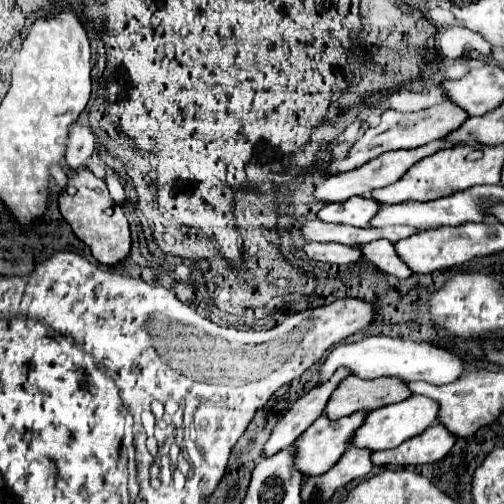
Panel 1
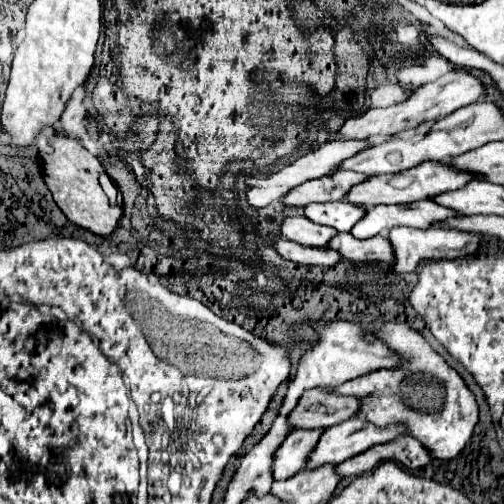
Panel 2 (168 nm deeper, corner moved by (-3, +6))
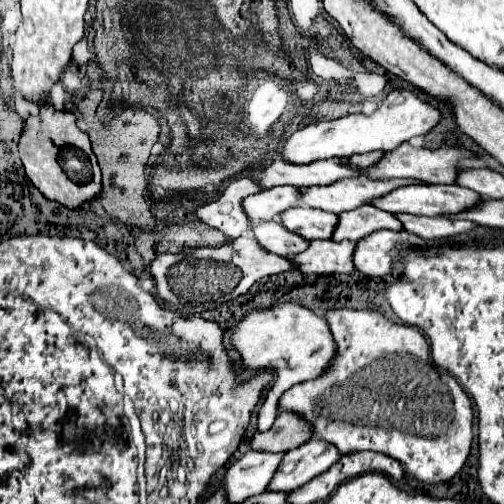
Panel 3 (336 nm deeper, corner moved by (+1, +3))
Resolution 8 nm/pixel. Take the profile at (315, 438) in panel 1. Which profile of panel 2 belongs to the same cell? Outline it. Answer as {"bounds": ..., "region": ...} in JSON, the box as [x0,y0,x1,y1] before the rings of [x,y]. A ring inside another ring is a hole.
{"bounds":[273,429,325,481],"region":[[[295,429],[295,431],[291,431],[287,435],[285,443],[279,447],[273,477],[277,481],[287,479],[287,477],[293,477],[297,471],[305,469],[323,431],[325,429]]]}

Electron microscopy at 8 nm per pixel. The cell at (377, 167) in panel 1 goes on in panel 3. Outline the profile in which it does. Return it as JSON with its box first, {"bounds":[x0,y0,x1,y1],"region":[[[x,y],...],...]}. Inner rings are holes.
{"bounds":[241,186,297,220],"region":[[[279,186],[269,188],[267,192],[257,192],[251,196],[245,196],[241,206],[245,216],[253,220],[275,220],[283,210],[295,206],[295,192],[297,188],[291,186]]]}

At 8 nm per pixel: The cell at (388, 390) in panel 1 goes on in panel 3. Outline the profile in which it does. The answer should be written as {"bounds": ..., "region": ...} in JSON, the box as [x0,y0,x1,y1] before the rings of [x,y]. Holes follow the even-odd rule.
{"bounds":[249,416,311,452],"region":[[[279,416],[267,432],[255,432],[249,446],[257,452],[289,452],[311,438],[311,432],[293,416]]]}

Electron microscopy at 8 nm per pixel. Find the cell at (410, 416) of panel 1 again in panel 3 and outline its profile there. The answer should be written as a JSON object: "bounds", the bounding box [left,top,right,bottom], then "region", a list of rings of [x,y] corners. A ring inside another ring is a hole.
{"bounds":[267,440,339,492],"region":[[[307,440],[283,456],[267,490],[291,492],[323,474],[323,470],[329,470],[337,460],[339,454],[335,448],[331,448],[331,444],[323,444],[321,440]]]}

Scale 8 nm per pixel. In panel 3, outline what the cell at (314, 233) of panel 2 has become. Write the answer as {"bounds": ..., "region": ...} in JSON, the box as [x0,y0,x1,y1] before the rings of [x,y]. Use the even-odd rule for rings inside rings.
{"bounds":[253,222,307,256],"region":[[[263,222],[253,226],[253,236],[259,246],[271,254],[287,256],[297,254],[307,248],[307,240],[299,240],[299,236],[291,236],[285,228],[279,228],[279,222]]]}

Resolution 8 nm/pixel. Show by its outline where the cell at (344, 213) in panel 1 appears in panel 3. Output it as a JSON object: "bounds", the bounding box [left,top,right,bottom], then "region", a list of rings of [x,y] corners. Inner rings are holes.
{"bounds":[281,208,339,240],"region":[[[289,208],[281,212],[281,224],[305,238],[305,240],[317,240],[317,238],[331,238],[331,228],[335,228],[335,220],[339,220],[335,214],[329,212],[319,212],[313,208]]]}

